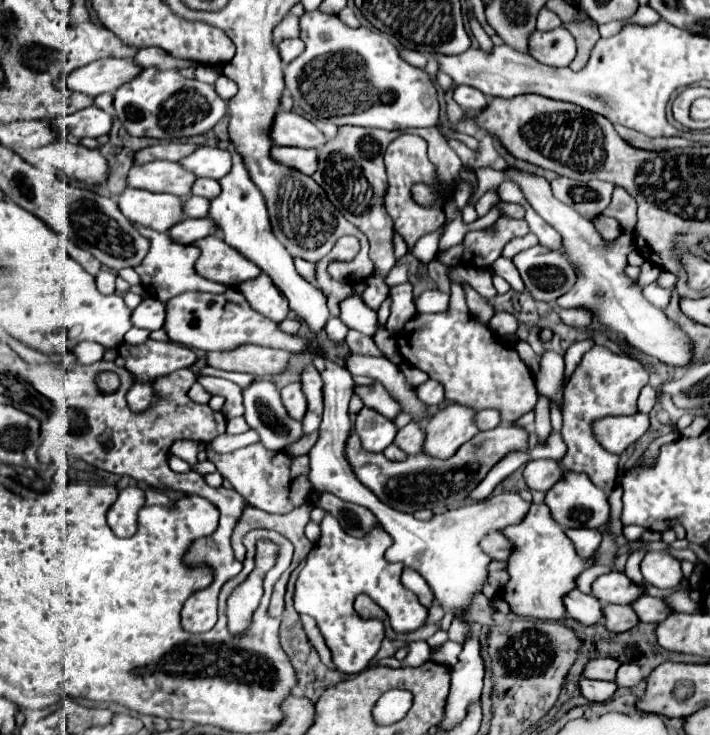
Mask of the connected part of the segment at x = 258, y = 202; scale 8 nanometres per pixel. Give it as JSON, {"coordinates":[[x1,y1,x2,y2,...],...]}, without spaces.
{"coordinates":[[229,142,227,150,233,156,233,168,231,168,229,176,223,176,219,180,223,190,217,198,211,200,209,218,217,226,221,226,223,240,227,244,237,248,243,256,247,256,247,260,251,260,255,266,259,266,261,272,265,272,273,280,273,284,289,300,289,308,293,314,297,314,297,320,305,322,309,326,311,336,317,338,323,332,323,328,331,316,327,310,327,304,325,304,325,296,317,286,313,286,301,274,297,274,297,270,293,266,293,258,281,246,281,242,273,236,271,222,269,222,267,208,265,208,265,198,261,196,261,190,253,184,253,180,249,180,249,172,245,172,245,164,241,164,241,156,237,156,235,144]]}

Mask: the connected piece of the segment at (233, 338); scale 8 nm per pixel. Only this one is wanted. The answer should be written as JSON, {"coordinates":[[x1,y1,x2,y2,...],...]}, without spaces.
{"coordinates":[[227,288,225,294,205,294,205,292,185,292,175,296,165,304,165,332,171,342,183,344,197,350,231,350,239,344,261,344,287,352,309,350,309,344,297,336,285,334,269,318,263,318,241,296,237,288]]}

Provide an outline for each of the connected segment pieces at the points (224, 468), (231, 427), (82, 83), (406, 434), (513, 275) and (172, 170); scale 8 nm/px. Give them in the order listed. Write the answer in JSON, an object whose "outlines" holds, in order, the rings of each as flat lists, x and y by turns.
{"outlines":[[[253,444,243,450,235,450,227,454,216,453,207,445,205,451,208,460,217,466,217,472,225,480,229,480,231,486,253,508,273,512,273,514,287,514,293,508,301,506,311,492,311,486,307,480,307,472,309,472,307,456,293,458,293,456,287,456,285,452,271,452,263,444]],[[243,416,231,418,231,420,227,422,227,434,243,434,243,432,247,432,247,430,249,430,249,426,245,424,245,418,243,418]],[[105,58,69,72,69,76,63,76,59,84,67,84,69,90,95,98,103,92,113,94,121,84,133,80,133,76,137,76,139,72,141,68,137,68,131,58]],[[407,424,405,428,401,428,395,436,395,442,401,450,405,450,405,454,413,456,413,454,419,454,421,448,423,448,423,442,425,442,425,432,421,426,417,424]],[[499,258,499,260,493,262,491,268,493,268,493,274,505,278,505,280,511,284,511,288,513,288,515,292,523,292,523,280,521,280,521,276,519,276,519,272,517,272,517,268,513,266,511,260]],[[155,160,149,164,133,166,127,176,129,188,145,188,149,192,169,192,181,198,191,196,195,176,183,170,177,162]]]}

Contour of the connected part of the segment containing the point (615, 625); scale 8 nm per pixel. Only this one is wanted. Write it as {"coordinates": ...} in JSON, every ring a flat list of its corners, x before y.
{"coordinates":[[605,604,605,620,601,622,609,632,625,632,639,624,635,612,631,612,629,606,613,606,613,604]]}

